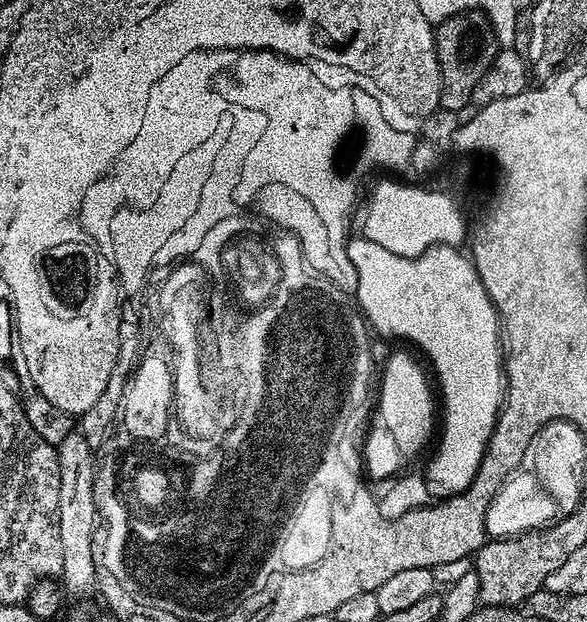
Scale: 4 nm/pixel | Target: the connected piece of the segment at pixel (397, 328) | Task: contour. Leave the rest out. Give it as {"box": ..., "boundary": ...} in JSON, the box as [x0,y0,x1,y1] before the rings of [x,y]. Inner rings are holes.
{"box":[347,237,507,489],"boundary":[[[364,237],[350,238],[347,248],[349,260],[351,265],[355,265],[357,274],[355,299],[372,330],[406,339],[422,347],[437,370],[437,379],[445,394],[445,428],[441,431],[441,444],[429,463],[427,476],[441,482],[441,487],[456,489],[471,485],[489,447],[489,438],[501,414],[503,396],[507,390],[503,378],[503,339],[499,334],[497,311],[489,300],[487,289],[483,289],[483,281],[473,266],[472,258],[468,254],[460,255],[456,246],[442,245],[432,247],[416,259],[403,259],[395,253],[387,253],[383,245],[375,245],[375,241]]]}

